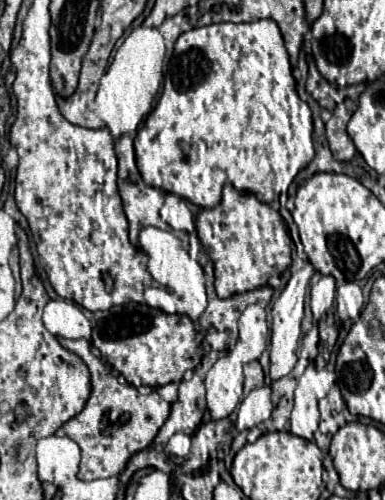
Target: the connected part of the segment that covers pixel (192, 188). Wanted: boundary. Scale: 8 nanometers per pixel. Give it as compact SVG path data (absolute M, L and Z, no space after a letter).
M257 20L249 24L233 24L233 22L219 22L219 24L209 24L203 28L193 28L185 34L175 44L173 58L169 62L169 70L165 74L165 84L161 98L153 112L147 116L143 128L135 136L135 160L137 168L141 170L141 178L147 186L155 186L163 192L173 192L189 202L193 202L199 208L213 208L221 202L221 190L227 182L231 182L237 190L241 192L251 192L255 194L261 202L271 204L273 200L279 198L283 190L289 188L293 178L301 168L305 168L315 156L313 150L313 120L311 120L311 110L309 106L297 96L295 90L295 80L291 74L291 64L289 64L289 54L285 50L281 32L273 20Z

